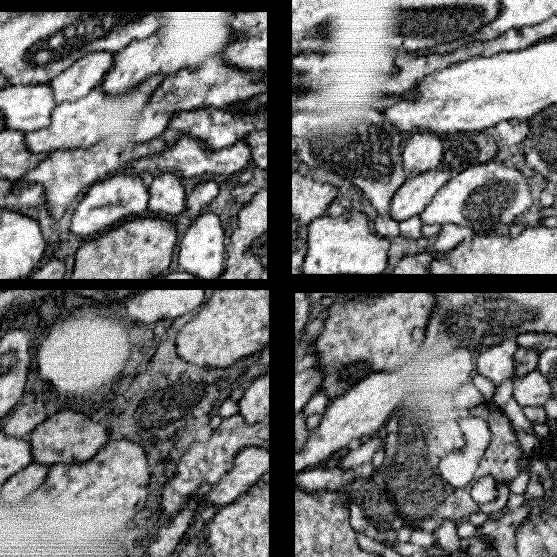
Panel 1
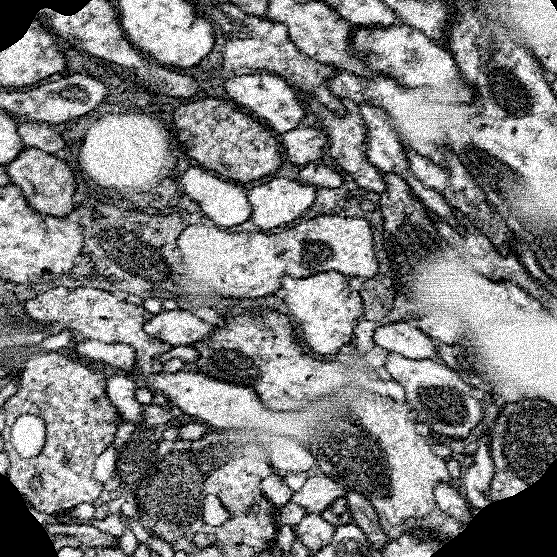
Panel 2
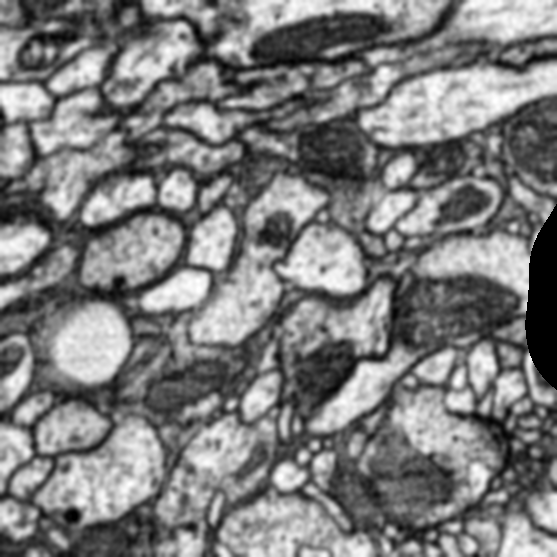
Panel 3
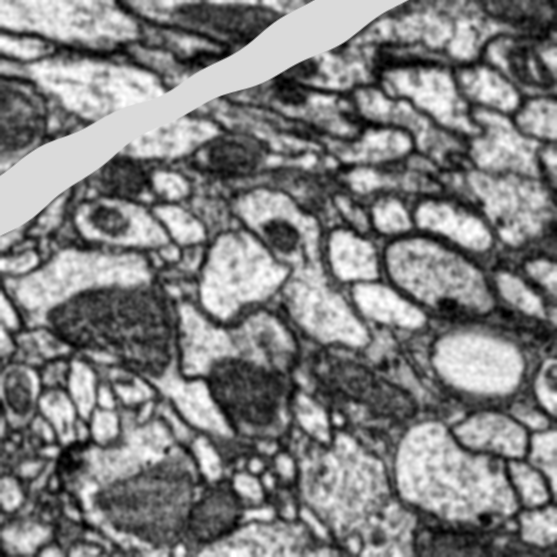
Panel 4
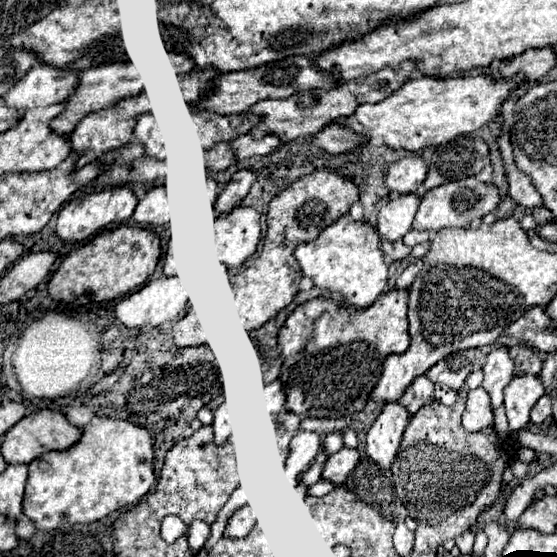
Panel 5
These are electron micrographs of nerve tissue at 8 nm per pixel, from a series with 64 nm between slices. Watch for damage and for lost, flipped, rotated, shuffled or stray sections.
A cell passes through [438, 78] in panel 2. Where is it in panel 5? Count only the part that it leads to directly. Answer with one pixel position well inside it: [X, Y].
[100, 87]

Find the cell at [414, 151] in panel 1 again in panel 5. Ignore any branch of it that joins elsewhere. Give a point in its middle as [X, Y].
[410, 174]

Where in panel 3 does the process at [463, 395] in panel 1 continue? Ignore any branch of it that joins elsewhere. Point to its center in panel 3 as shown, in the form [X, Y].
[463, 403]

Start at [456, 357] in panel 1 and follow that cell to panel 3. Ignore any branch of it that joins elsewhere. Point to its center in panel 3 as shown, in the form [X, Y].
[434, 370]

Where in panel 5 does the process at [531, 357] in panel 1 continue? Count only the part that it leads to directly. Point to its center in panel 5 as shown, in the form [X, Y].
[526, 362]

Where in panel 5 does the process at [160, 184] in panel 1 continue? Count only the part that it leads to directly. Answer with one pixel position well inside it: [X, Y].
[160, 207]

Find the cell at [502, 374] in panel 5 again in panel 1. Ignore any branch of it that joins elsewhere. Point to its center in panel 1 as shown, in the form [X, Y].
[498, 364]

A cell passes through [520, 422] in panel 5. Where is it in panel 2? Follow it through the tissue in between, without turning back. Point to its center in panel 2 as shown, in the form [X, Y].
[314, 533]

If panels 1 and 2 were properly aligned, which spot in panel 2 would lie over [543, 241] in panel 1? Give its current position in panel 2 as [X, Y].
[438, 476]

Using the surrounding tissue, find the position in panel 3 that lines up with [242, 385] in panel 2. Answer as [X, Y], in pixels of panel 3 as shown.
[350, 365]

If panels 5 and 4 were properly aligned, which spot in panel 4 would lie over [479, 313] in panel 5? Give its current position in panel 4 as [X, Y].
[101, 332]

